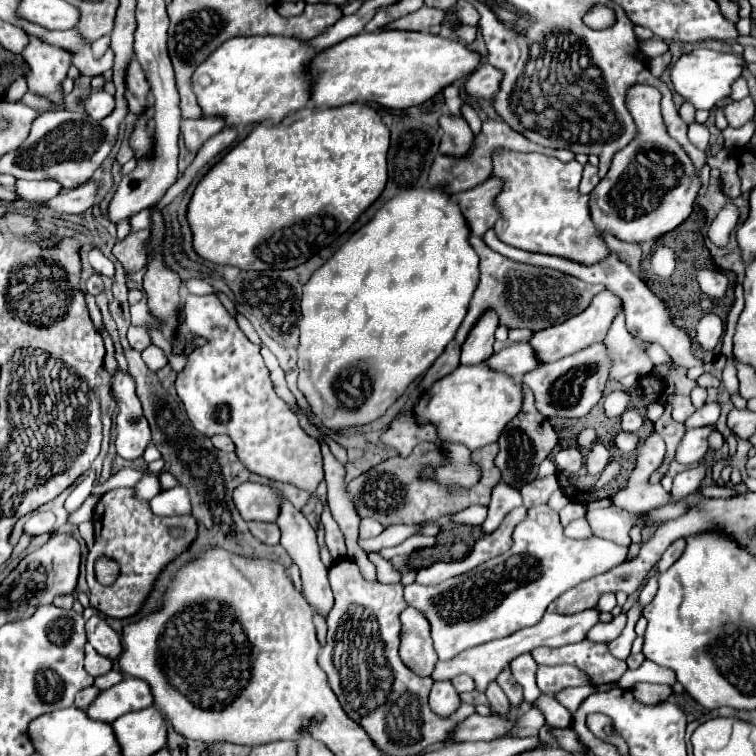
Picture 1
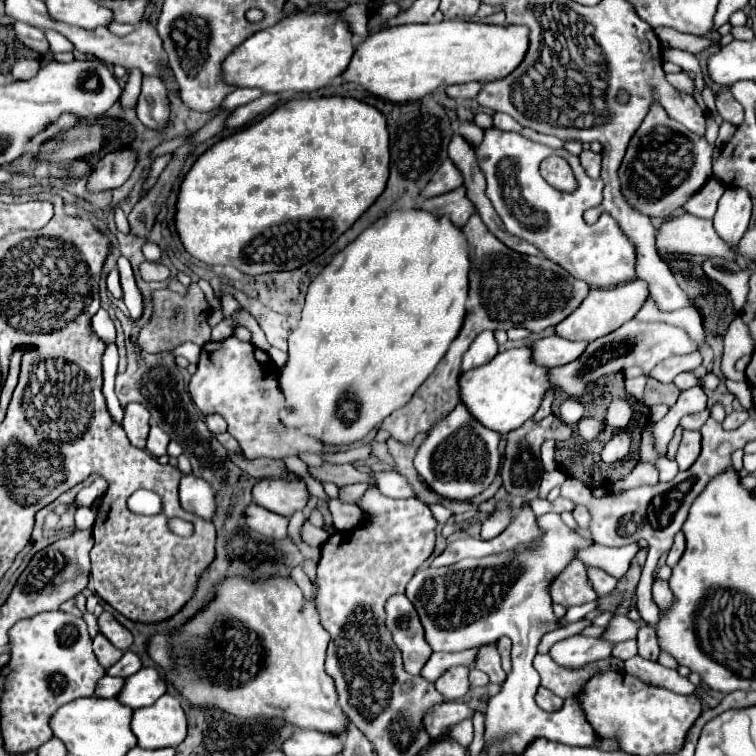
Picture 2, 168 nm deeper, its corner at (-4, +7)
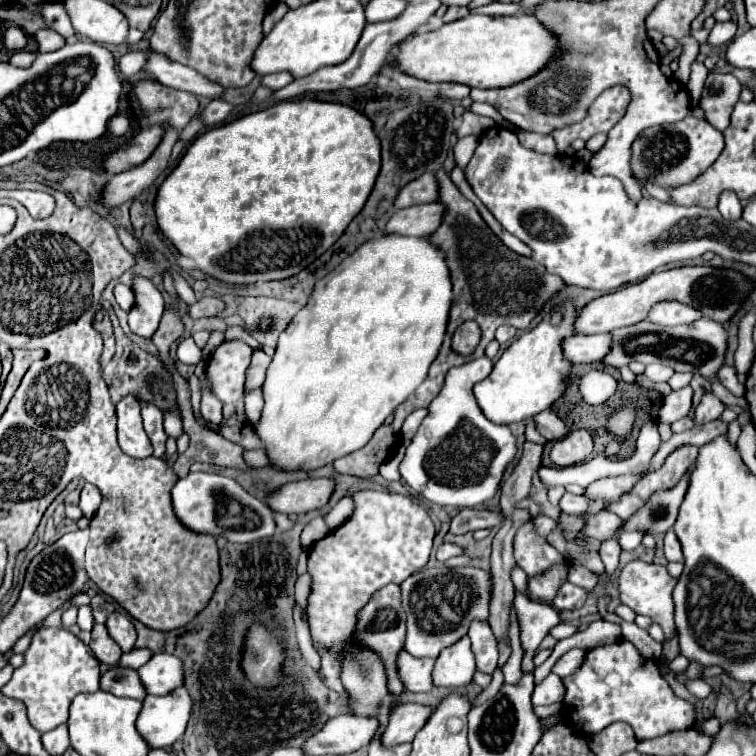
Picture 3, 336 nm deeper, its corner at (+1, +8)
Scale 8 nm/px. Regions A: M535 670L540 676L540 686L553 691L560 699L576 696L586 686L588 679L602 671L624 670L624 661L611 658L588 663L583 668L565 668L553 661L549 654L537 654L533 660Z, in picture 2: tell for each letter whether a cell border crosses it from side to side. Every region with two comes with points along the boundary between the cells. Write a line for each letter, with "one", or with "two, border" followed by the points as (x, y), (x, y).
A: one

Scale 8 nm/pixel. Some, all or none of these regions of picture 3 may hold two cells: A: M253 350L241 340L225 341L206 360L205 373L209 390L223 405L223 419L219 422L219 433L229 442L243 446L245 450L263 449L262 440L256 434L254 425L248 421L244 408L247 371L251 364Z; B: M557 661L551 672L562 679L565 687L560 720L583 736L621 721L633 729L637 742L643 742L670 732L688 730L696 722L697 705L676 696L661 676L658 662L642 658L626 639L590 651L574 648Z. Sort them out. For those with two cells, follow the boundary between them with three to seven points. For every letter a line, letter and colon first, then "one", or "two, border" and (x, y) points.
A: one
B: two, border (587, 651), (581, 665), (562, 679)

